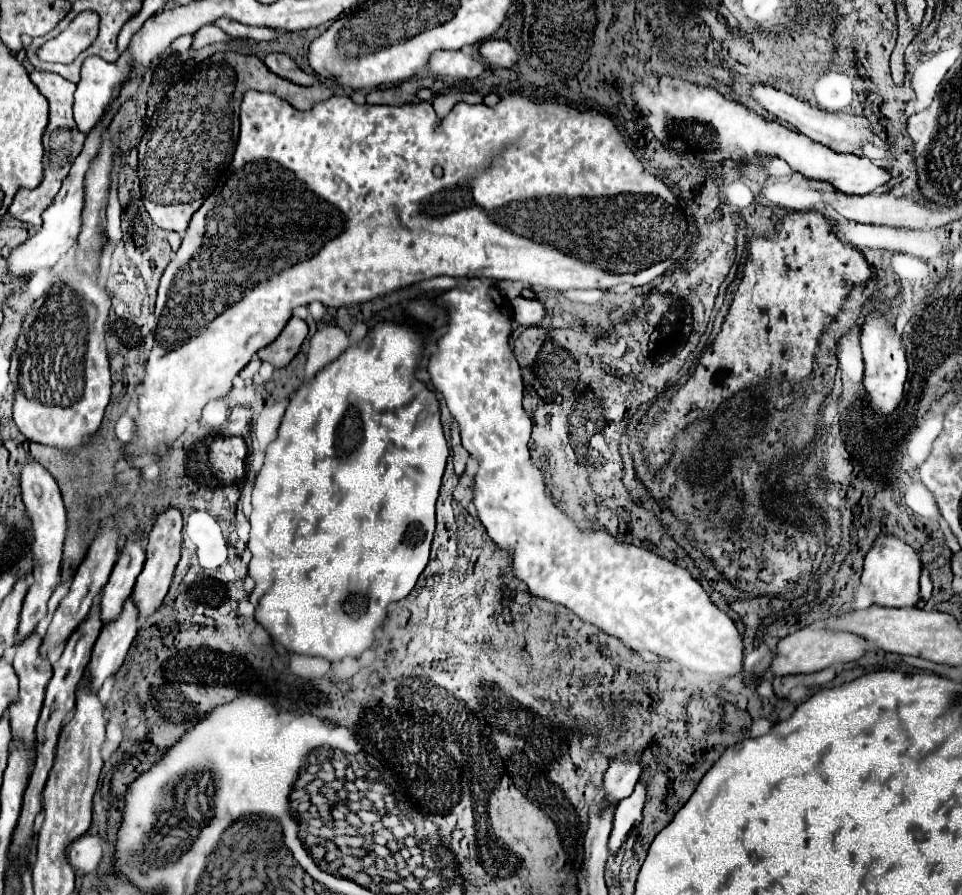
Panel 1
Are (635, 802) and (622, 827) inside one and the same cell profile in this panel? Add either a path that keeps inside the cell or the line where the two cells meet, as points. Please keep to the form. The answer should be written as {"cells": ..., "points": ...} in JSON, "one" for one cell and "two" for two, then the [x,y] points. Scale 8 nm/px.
{"cells":"one","points":[[623,814]]}

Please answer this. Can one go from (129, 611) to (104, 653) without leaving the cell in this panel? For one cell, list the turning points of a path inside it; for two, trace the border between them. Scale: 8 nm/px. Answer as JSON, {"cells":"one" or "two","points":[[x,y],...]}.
{"cells":"one","points":[[121,634]]}

